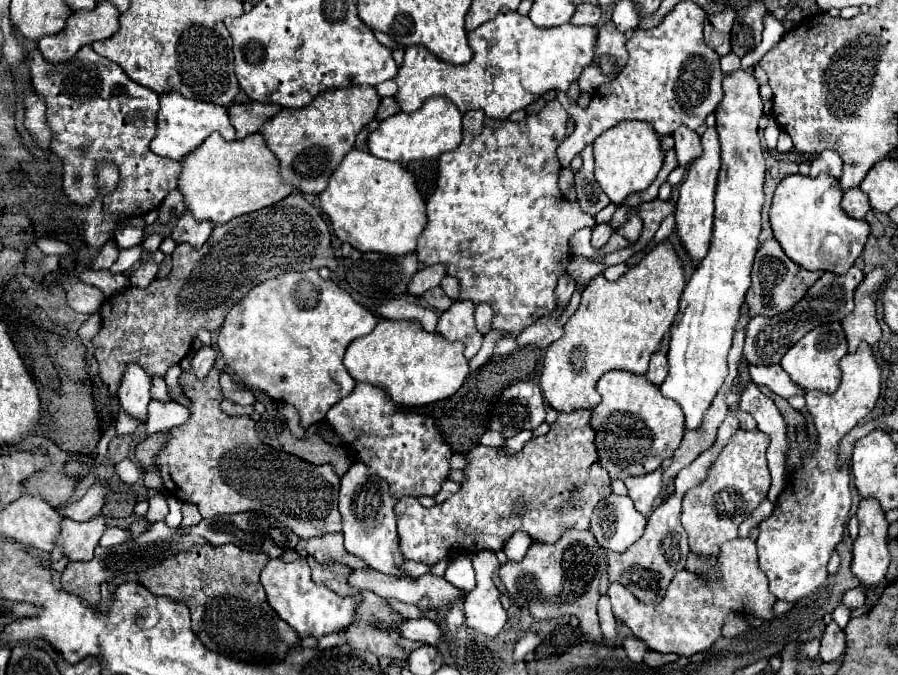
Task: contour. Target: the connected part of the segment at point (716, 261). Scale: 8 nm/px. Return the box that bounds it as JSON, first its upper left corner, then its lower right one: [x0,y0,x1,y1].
[659,70,765,430]

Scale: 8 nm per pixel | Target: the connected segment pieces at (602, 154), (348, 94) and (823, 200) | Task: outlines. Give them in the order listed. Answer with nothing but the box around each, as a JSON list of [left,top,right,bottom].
[[593,122,665,206],[259,86,381,194],[769,174,871,274]]

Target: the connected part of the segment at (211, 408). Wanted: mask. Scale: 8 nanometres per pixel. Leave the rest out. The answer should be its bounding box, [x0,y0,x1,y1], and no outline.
[157,368,341,540]

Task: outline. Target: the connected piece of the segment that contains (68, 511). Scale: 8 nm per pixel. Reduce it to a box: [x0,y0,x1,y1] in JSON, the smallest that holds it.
[63,482,109,522]

